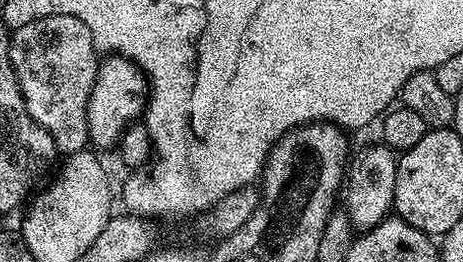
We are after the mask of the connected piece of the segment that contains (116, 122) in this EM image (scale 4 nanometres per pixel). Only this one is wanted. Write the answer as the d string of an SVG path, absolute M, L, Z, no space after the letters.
M107 55L99 62L99 73L91 88L87 100L87 135L92 146L100 145L107 149L116 144L127 129L144 116L149 86L147 78L132 62L120 59L115 55Z

